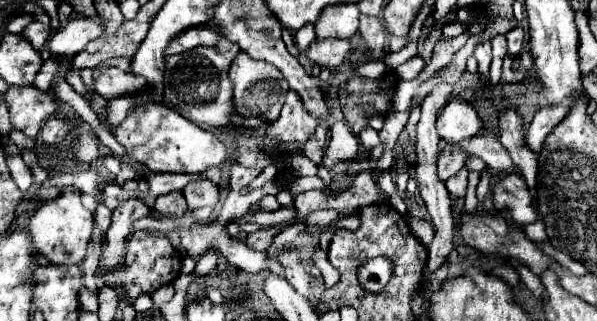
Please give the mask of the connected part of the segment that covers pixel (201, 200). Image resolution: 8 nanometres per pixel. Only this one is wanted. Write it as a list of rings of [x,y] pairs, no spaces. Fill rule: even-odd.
[[[200,180],[200,182],[190,182],[182,190],[188,208],[196,210],[202,206],[214,206],[218,202],[218,186],[214,186],[210,180]]]

